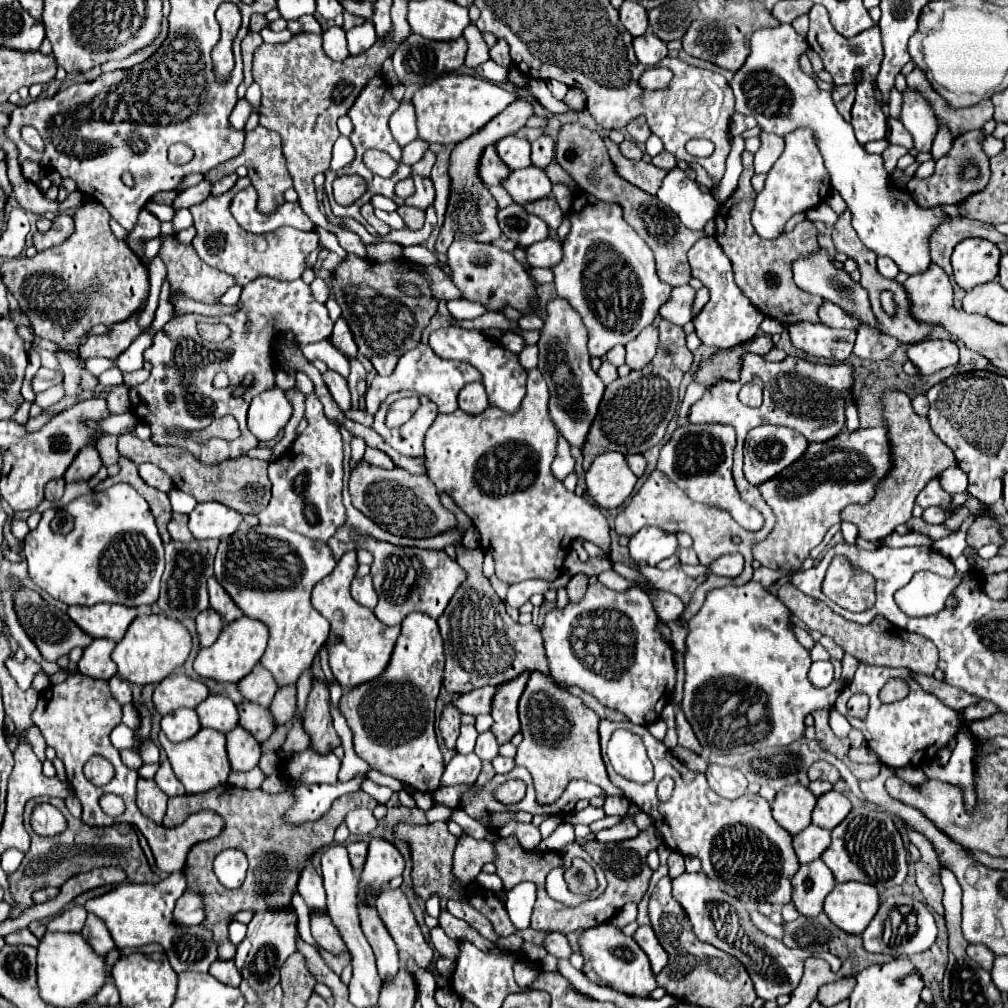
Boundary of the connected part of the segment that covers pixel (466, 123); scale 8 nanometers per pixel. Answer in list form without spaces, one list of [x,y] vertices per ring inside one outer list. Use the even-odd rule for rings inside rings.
[[[446,73],[432,83],[420,87],[414,97],[412,105],[416,109],[418,119],[418,137],[426,143],[460,143],[480,131],[486,123],[490,123],[496,115],[500,115],[512,101],[516,101],[518,95],[512,91],[502,89],[500,85],[478,79],[472,75],[458,75],[458,73]]]

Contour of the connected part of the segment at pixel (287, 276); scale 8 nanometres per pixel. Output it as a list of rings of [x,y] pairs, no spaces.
[[[242,177],[236,181],[236,185],[222,193],[222,195],[212,195],[206,201],[192,205],[190,213],[194,217],[194,227],[196,227],[196,237],[192,241],[198,257],[208,263],[214,269],[220,269],[236,279],[236,285],[244,287],[250,281],[258,277],[272,277],[280,281],[292,281],[298,279],[304,271],[304,259],[308,253],[318,249],[318,235],[314,231],[298,231],[294,227],[280,227],[272,233],[264,235],[254,235],[244,231],[230,213],[230,201],[236,195],[236,191],[244,189],[250,185],[248,177]]]

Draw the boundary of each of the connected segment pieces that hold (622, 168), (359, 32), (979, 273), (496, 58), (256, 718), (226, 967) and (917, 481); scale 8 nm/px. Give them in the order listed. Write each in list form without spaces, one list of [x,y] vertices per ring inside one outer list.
[[[604,137],[604,143],[608,147],[610,159],[612,159],[618,175],[624,177],[626,181],[630,181],[632,185],[644,189],[646,193],[656,195],[656,191],[662,183],[662,177],[666,175],[666,169],[660,169],[648,161],[632,161],[632,159],[624,157],[620,153],[620,147],[616,143],[612,143],[608,137]]]
[[[366,21],[364,25],[348,29],[346,31],[346,39],[348,39],[348,51],[350,51],[350,55],[360,55],[368,47],[372,47],[372,43],[376,41],[376,31],[374,31],[372,23]]]
[[[964,239],[954,247],[952,269],[960,289],[970,291],[976,285],[990,283],[998,275],[1000,249],[986,239]]]
[[[498,41],[492,49],[490,49],[490,59],[502,67],[510,67],[512,61],[510,61],[510,55],[508,55],[508,45],[504,45],[502,41]]]
[[[242,701],[238,705],[238,713],[240,713],[240,727],[244,727],[250,735],[256,735],[260,743],[264,743],[276,729],[270,711],[256,703]]]
[[[214,961],[210,971],[208,971],[212,977],[216,977],[218,981],[226,983],[226,985],[232,985],[232,987],[238,987],[240,985],[240,973],[236,971],[236,965],[232,961]]]
[[[886,389],[880,395],[882,405],[882,417],[888,431],[890,441],[890,457],[892,467],[884,479],[876,485],[876,495],[864,503],[864,505],[848,505],[842,509],[840,519],[854,523],[858,527],[858,537],[866,541],[882,541],[894,529],[902,523],[906,523],[912,517],[912,507],[916,501],[916,495],[924,489],[924,485],[938,477],[944,469],[956,467],[956,459],[952,455],[952,449],[946,447],[930,429],[930,423],[926,417],[918,415],[910,403],[910,397],[904,391],[898,389]]]

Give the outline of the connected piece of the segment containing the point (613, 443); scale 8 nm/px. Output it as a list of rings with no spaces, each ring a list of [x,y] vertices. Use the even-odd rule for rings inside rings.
[[[660,319],[658,329],[660,329],[660,343],[656,357],[644,369],[630,371],[628,377],[616,379],[606,387],[588,441],[582,449],[584,471],[592,465],[592,461],[600,453],[606,451],[618,451],[624,455],[644,453],[664,437],[664,431],[676,413],[680,381],[684,373],[692,367],[692,353],[686,347],[686,335],[682,327],[666,319]]]

